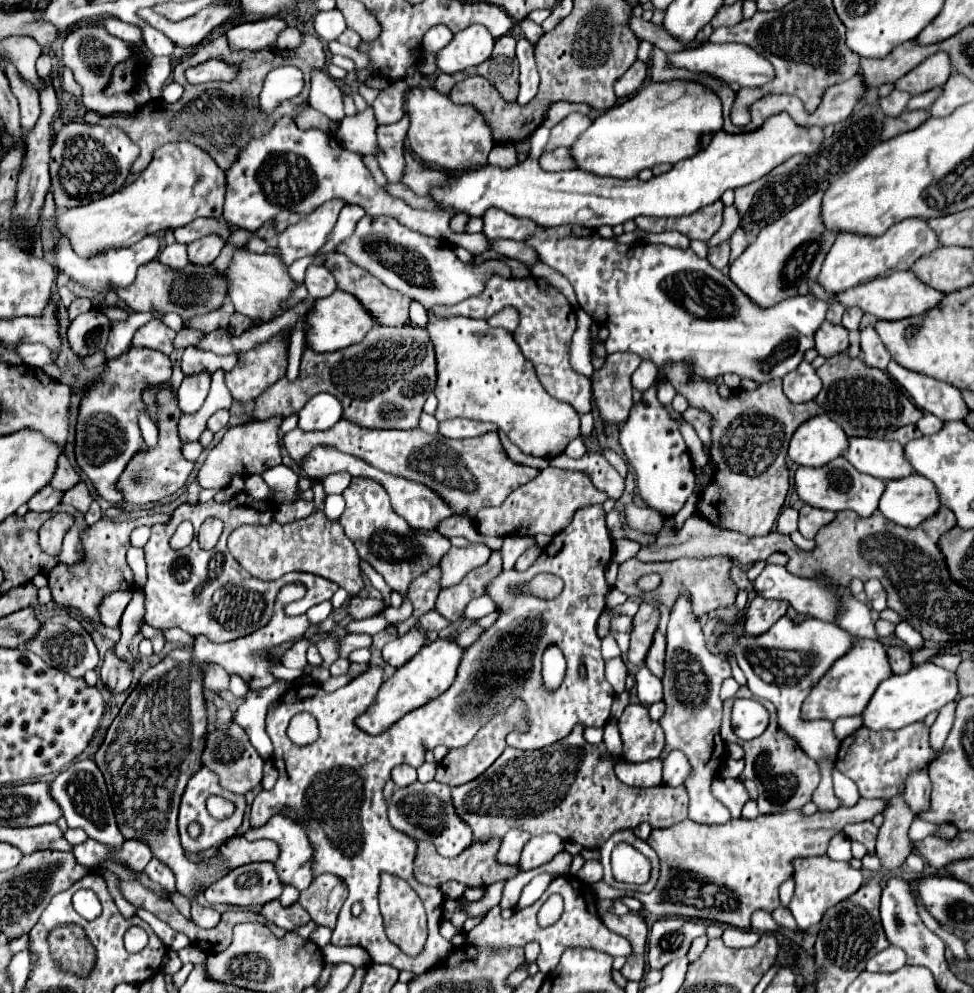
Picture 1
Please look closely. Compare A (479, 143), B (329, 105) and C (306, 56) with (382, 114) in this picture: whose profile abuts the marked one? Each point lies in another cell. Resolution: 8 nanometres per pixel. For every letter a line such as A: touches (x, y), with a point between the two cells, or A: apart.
A: touches (405, 101)
B: apart
C: apart

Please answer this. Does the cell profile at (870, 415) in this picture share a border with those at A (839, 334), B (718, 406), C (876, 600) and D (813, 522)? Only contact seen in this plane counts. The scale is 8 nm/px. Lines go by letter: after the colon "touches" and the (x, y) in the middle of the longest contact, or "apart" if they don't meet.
A: touches (836, 354)
B: touches (818, 405)
C: apart
D: apart

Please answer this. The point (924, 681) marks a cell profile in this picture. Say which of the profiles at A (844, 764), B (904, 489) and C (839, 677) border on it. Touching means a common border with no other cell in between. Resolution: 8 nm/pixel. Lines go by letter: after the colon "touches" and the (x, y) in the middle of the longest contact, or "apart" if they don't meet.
A: touches (889, 729)
B: apart
C: touches (873, 693)

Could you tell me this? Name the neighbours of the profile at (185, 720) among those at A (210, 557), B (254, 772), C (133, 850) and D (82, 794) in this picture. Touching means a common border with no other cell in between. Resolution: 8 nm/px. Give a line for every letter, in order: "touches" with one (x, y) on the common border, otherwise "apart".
A: touches (234, 638)
B: touches (202, 750)
C: touches (143, 842)
D: touches (110, 798)

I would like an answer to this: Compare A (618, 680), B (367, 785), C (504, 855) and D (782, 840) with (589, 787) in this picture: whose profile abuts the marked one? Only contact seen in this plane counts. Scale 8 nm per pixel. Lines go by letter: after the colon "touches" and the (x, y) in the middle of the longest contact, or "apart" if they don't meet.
A: apart
B: touches (546, 745)
C: touches (518, 829)
D: touches (670, 825)

